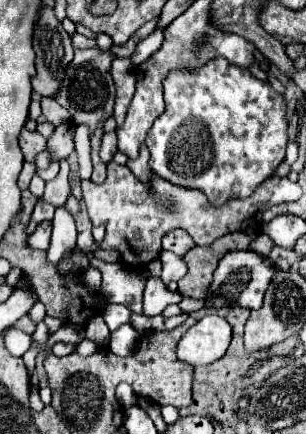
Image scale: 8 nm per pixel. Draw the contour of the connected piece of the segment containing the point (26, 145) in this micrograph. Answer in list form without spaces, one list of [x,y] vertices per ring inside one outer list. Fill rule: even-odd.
[[[23,128],[23,130],[21,130],[21,134],[19,134],[19,146],[21,146],[21,150],[23,150],[25,160],[33,162],[35,154],[39,154],[39,152],[43,152],[43,150],[45,150],[47,140],[45,140],[37,130],[33,130],[33,132],[31,132],[31,130]]]

